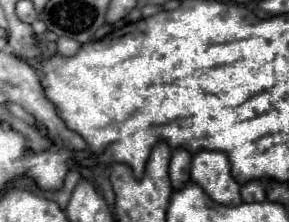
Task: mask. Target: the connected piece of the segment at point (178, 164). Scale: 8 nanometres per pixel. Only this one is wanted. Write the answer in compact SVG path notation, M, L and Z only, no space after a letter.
M174 149L172 151L170 181L172 181L174 191L182 189L188 183L188 179L190 179L190 161L192 161L192 155L186 149Z

